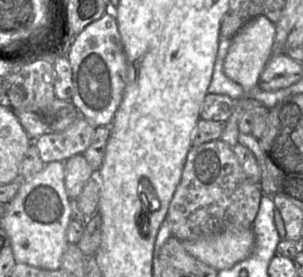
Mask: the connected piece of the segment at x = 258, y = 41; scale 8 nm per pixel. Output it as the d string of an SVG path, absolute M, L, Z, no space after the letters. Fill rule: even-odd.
M266 16L246 22L231 39L223 64L225 75L245 92L251 92L272 56L274 38L275 24Z

